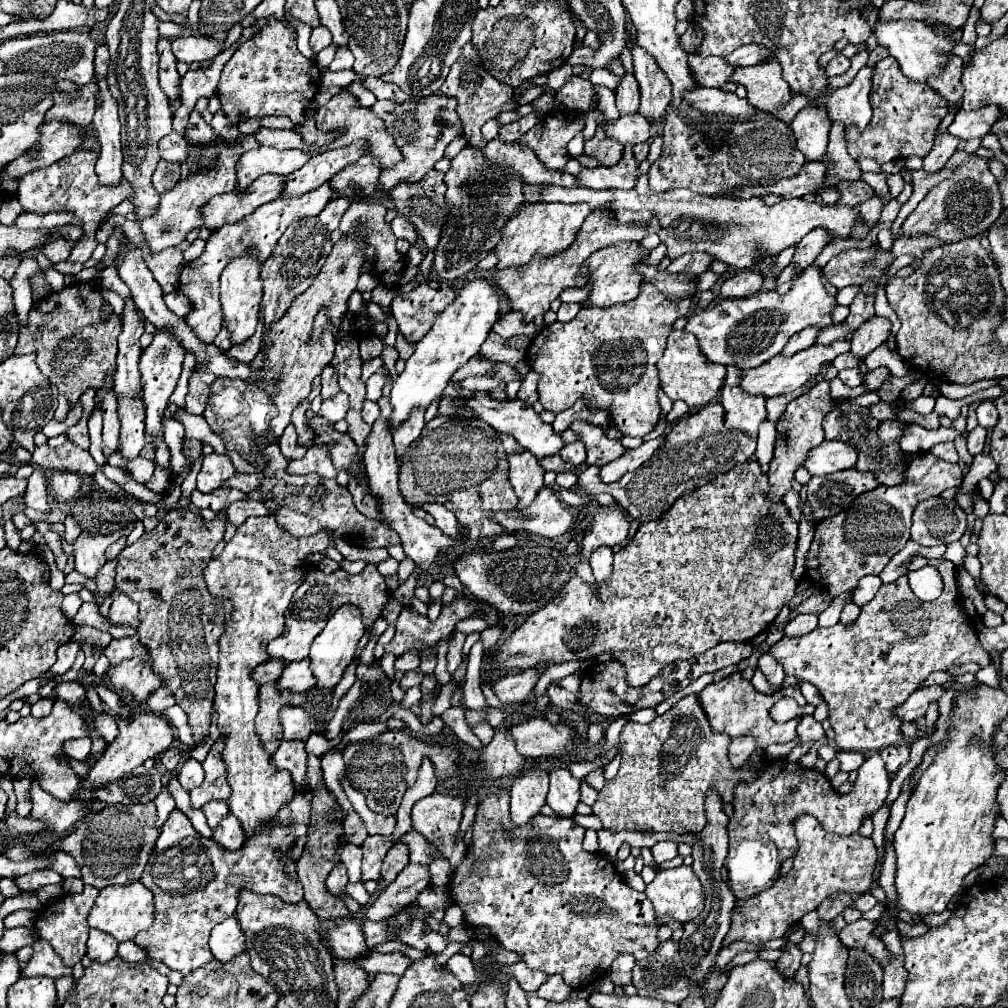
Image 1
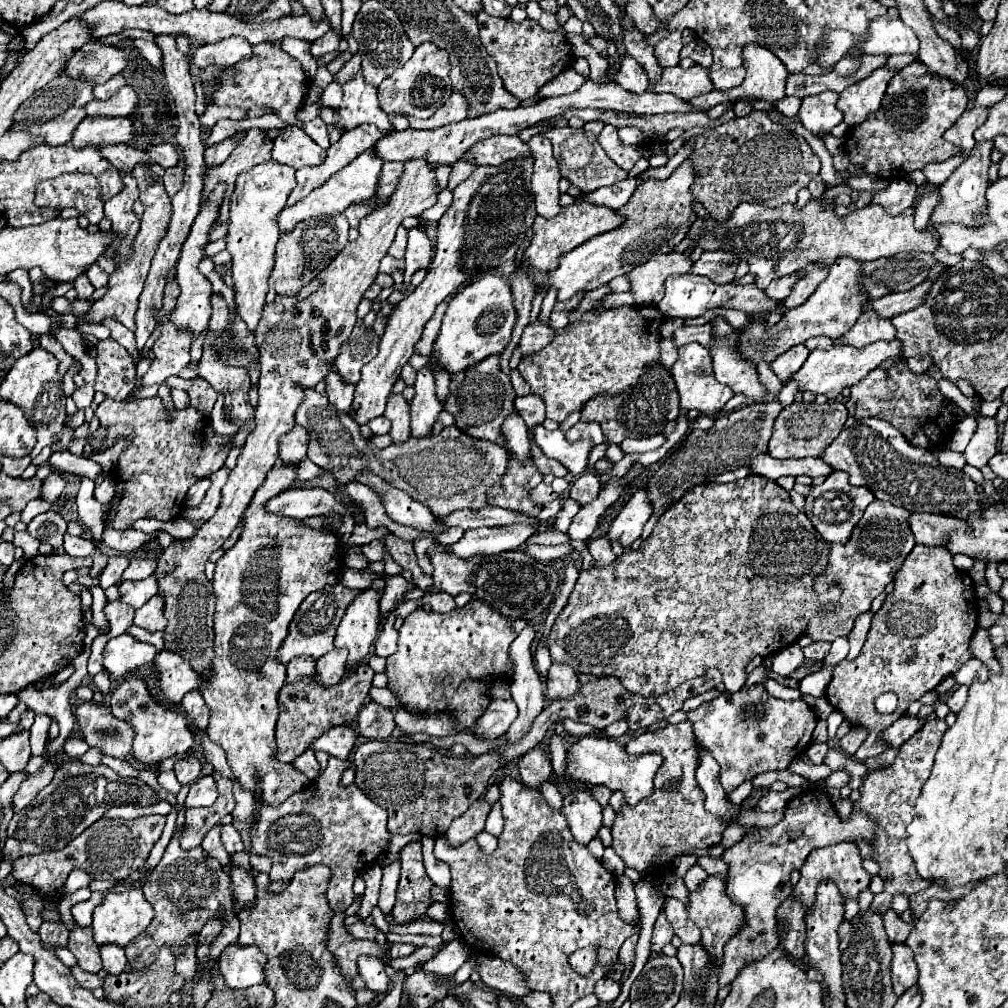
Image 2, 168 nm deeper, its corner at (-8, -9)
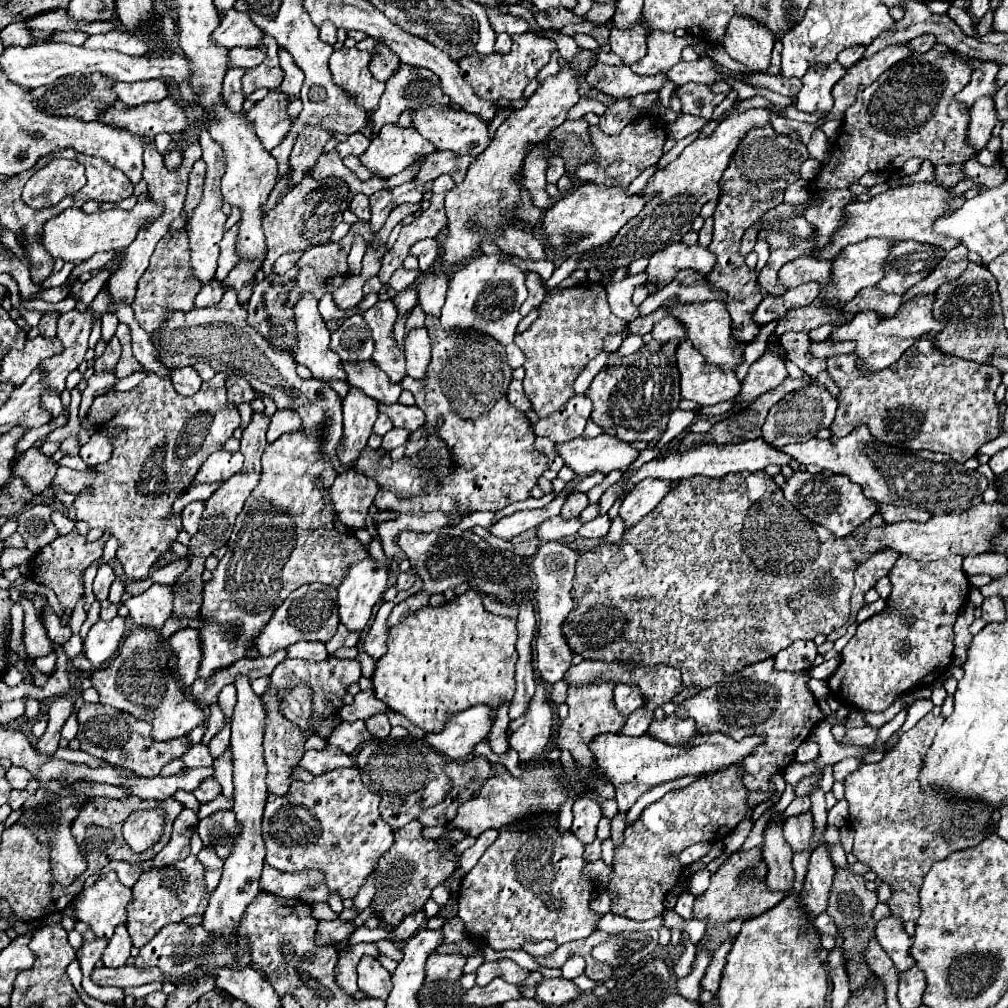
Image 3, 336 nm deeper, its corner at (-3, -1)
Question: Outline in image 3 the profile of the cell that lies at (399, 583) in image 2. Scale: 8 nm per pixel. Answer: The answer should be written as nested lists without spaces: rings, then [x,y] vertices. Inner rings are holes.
[[[373,540],[371,544],[369,544],[369,556],[375,560],[375,562],[379,562],[379,564],[385,564],[387,566],[387,556],[385,556],[385,552],[383,552],[383,548],[381,548],[381,542],[379,540]]]

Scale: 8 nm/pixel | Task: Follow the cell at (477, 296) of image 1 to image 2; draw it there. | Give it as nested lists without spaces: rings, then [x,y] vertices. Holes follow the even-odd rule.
[[[484,274],[450,298],[432,358],[448,372],[462,372],[486,356],[500,354],[510,342],[516,318],[510,284],[498,274]]]

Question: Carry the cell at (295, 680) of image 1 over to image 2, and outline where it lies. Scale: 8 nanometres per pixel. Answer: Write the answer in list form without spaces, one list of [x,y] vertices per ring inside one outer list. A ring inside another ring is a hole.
[[[334,648],[318,660],[316,676],[322,680],[322,684],[336,684],[346,674],[346,656],[348,652],[344,648]]]

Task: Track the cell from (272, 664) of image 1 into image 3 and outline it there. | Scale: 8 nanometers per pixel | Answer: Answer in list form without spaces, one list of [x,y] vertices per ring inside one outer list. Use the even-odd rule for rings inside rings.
[[[297,642],[287,648],[287,658],[303,658],[311,662],[327,660],[327,650],[323,642]]]

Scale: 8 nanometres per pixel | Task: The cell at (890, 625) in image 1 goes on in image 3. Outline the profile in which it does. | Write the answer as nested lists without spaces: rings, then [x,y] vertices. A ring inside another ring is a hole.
[[[899,556],[893,570],[889,572],[893,590],[887,598],[883,612],[871,616],[869,620],[857,626],[857,632],[841,652],[843,658],[841,666],[827,680],[831,696],[863,712],[885,712],[897,696],[921,686],[929,686],[933,680],[937,680],[949,670],[955,648],[953,626],[959,610],[963,608],[963,604],[967,604],[971,590],[969,580],[961,568],[961,562],[963,562],[961,556],[949,556],[945,560],[933,560],[933,562],[919,562],[909,560],[909,556]]]

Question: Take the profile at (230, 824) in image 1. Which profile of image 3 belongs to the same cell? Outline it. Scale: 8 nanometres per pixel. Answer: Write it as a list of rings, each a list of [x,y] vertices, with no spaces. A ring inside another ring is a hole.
[[[219,810],[203,818],[197,826],[197,832],[205,846],[215,846],[217,856],[225,858],[231,852],[229,848],[233,846],[233,834],[239,832],[239,826],[231,810]]]

